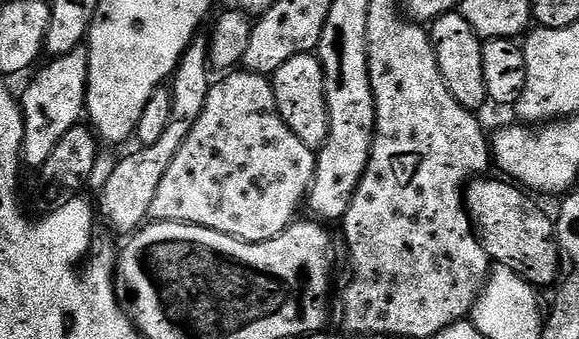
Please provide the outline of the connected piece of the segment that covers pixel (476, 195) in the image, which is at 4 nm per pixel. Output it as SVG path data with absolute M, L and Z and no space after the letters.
M499 177L489 178L470 180L463 193L463 202L477 240L494 264L519 273L519 277L538 289L552 288L563 275L563 256L561 246L557 244L554 218L516 184Z

